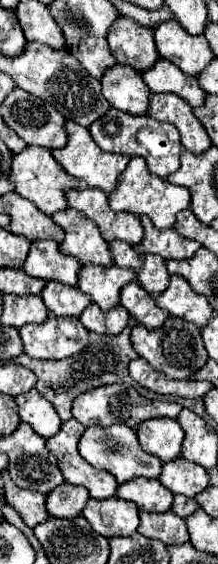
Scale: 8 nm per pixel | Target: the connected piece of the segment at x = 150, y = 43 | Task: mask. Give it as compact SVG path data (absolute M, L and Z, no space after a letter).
M118 17L114 21L108 33L108 45L118 63L130 65L136 71L150 69L160 57L154 43L154 31L128 17Z

